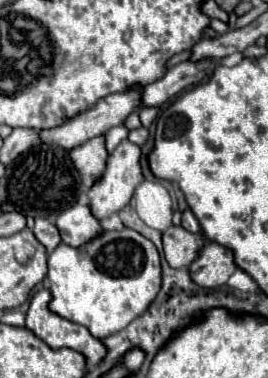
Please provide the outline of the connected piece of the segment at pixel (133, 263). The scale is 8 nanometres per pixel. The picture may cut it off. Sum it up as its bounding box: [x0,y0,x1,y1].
[48,228,162,340]

